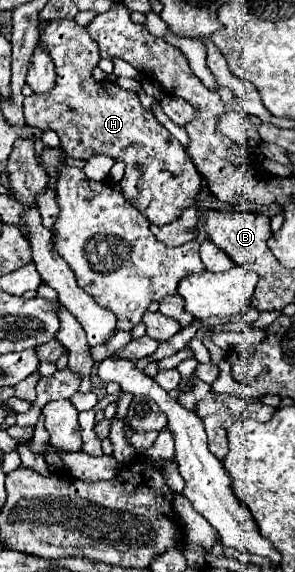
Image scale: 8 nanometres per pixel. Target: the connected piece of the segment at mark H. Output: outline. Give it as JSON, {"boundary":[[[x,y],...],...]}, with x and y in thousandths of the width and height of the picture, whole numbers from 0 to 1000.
{"boundary":[[[183,33],[149,51],[136,79],[163,89],[190,117],[190,152],[142,166],[81,170],[88,219],[190,229],[217,267],[251,278],[353,267],[393,281],[420,281],[427,302],[407,327],[427,351],[447,351],[522,393],[563,393],[603,383],[664,351],[685,320],[610,247],[529,212],[508,191],[481,187],[461,163],[407,156],[366,138],[325,142],[312,135],[312,121],[342,100],[292,47],[237,33]]]}

